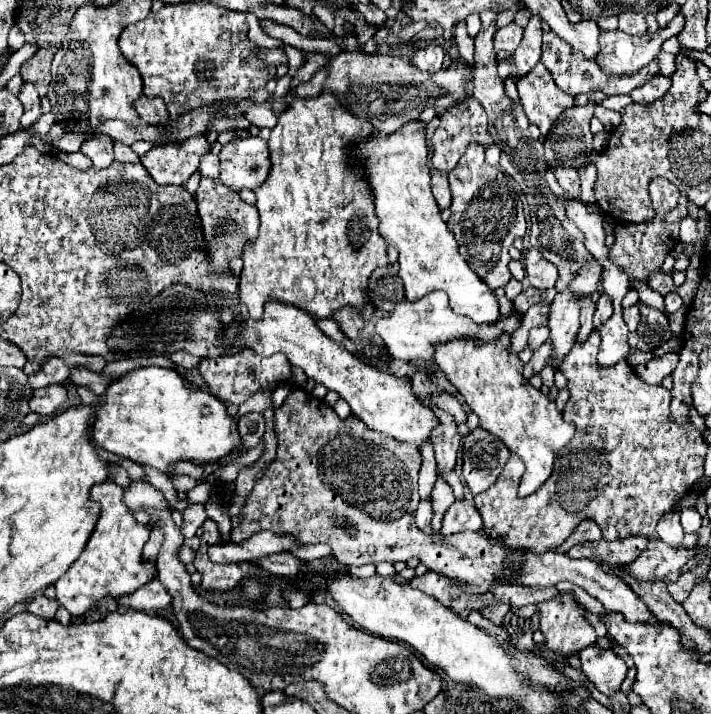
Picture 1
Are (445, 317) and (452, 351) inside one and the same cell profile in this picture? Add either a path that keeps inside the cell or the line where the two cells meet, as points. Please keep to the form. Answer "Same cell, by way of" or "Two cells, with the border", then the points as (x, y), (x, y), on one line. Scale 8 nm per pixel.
Two cells, with the border (434, 361), (435, 346), (437, 344), (446, 344), (453, 340), (459, 341), (460, 339), (479, 339), (483, 342), (493, 343), (498, 342), (505, 336)

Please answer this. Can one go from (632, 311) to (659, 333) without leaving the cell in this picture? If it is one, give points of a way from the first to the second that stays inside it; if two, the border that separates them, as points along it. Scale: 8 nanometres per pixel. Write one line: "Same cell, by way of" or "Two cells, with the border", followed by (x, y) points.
Two cells, with the border (636, 331), (639, 327), (641, 319), (641, 313), (639, 310), (640, 305)

